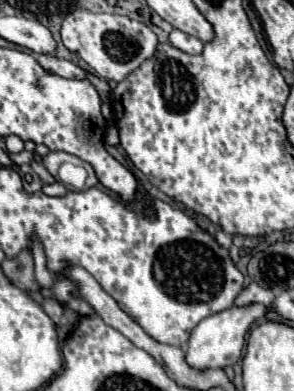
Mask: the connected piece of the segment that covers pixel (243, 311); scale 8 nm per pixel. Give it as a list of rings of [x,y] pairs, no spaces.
[[[247,305],[247,307],[229,307],[221,313],[209,315],[205,317],[193,331],[191,337],[187,341],[185,347],[185,361],[187,365],[191,365],[193,369],[209,369],[209,367],[217,367],[217,369],[225,369],[225,367],[233,367],[239,357],[241,357],[241,349],[245,345],[245,335],[251,327],[251,323],[259,317],[265,315],[265,307],[263,305]]]

